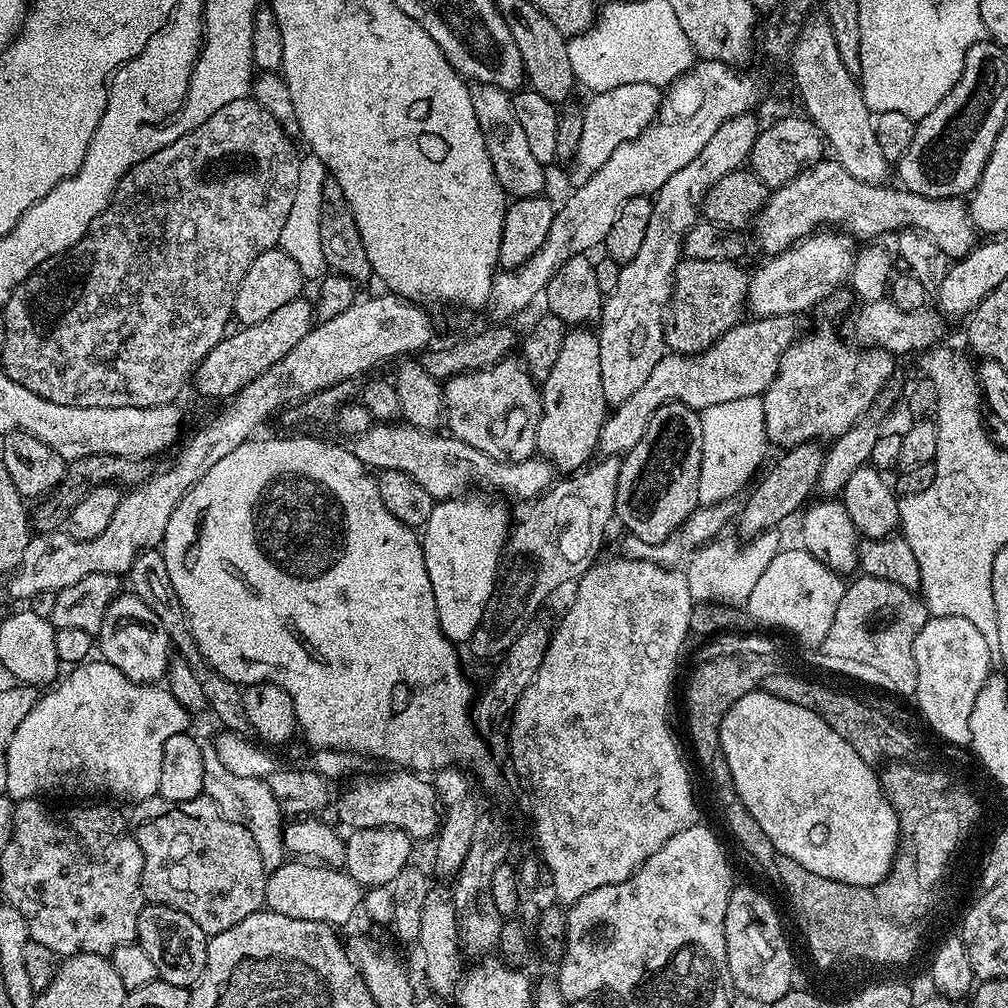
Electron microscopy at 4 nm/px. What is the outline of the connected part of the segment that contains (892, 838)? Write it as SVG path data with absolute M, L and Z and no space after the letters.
M757 690L738 698L730 706L730 710L722 718L720 723L720 751L719 755L726 762L732 779L732 790L735 799L740 799L743 811L747 812L750 819L758 826L762 826L762 834L770 838L772 846L776 848L779 855L793 859L798 866L804 866L811 874L821 875L822 878L830 878L834 882L849 883L850 886L875 889L877 884L882 883L888 877L888 871L892 868L892 860L896 856L896 845L899 842L900 823L891 802L884 797L880 788L880 777L873 765L867 764L858 756L850 742L841 735L836 734L813 711L804 710L801 706L792 702L786 702L782 698L774 698L774 694L763 690Z

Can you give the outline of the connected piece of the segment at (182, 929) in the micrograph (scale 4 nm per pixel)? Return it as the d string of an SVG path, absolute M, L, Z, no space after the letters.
M145 903L144 909L138 914L136 940L142 946L142 950L146 950L146 954L153 960L154 966L158 966L160 979L171 982L173 986L191 989L200 981L202 970L206 970L206 950L209 939L208 935L198 926L198 922L194 922L194 918L186 918L182 910L174 910L170 906L161 904Z

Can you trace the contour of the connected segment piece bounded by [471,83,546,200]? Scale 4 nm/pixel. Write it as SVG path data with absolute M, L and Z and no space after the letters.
M489 84L471 85L472 101L474 102L474 118L478 118L478 126L482 130L482 138L486 142L486 150L490 154L490 162L494 166L494 174L502 186L502 190L509 197L521 200L531 196L539 196L544 189L545 165L534 158L530 151L526 133L518 123L514 114L512 96L503 92L498 86Z

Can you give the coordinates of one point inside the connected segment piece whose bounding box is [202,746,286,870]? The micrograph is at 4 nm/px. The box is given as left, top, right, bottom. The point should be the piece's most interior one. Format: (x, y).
(248, 801)

